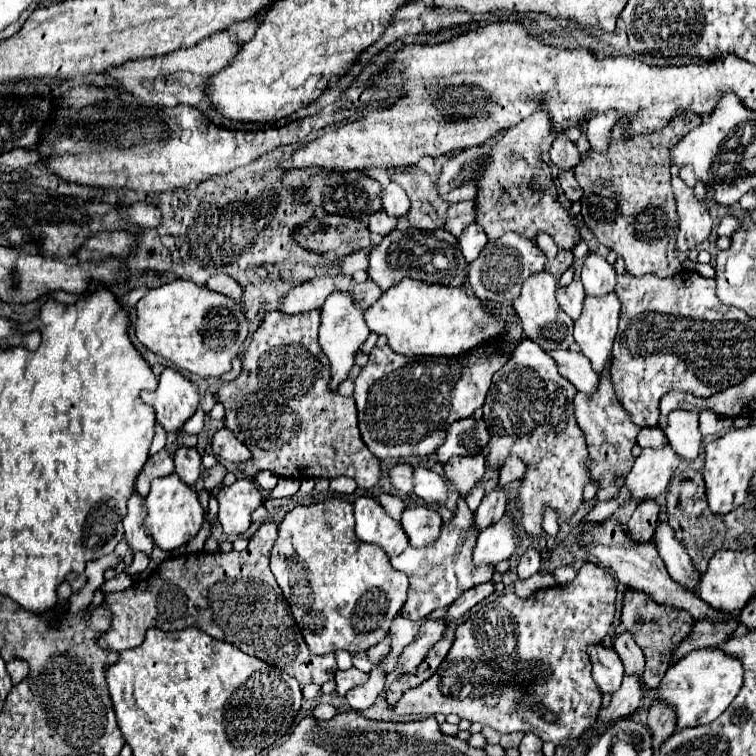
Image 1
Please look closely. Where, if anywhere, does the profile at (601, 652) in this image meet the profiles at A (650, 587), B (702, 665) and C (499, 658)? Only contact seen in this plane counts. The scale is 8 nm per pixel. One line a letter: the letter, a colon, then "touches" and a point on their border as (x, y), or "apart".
A: apart
B: apart
C: touches (591, 665)

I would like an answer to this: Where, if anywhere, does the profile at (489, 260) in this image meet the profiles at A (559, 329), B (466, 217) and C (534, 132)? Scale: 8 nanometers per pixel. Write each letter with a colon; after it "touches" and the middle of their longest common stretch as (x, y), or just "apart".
A: touches (523, 282)
B: apart
C: touches (516, 234)

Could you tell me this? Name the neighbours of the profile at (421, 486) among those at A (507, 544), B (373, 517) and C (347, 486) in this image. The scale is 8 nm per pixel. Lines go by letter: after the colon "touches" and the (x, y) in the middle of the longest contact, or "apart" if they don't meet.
A: apart
B: apart
C: apart

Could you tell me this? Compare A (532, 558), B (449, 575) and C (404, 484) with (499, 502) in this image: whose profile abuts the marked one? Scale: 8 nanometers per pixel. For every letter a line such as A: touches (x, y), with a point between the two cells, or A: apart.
A: apart
B: touches (474, 522)
C: apart

